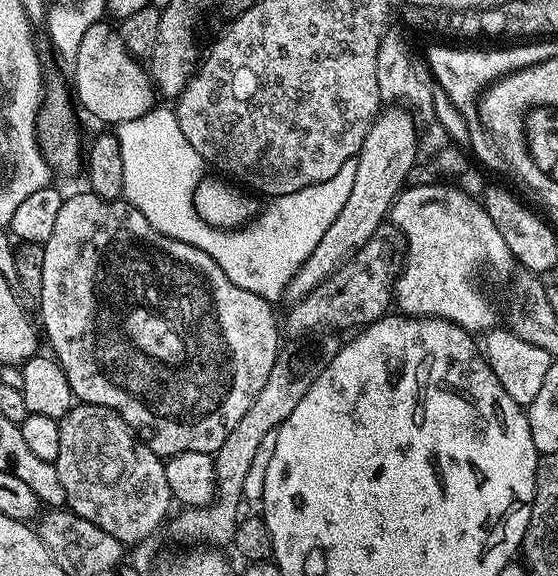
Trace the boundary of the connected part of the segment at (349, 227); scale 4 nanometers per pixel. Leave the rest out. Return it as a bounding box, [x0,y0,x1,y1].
[284,108,419,303]

